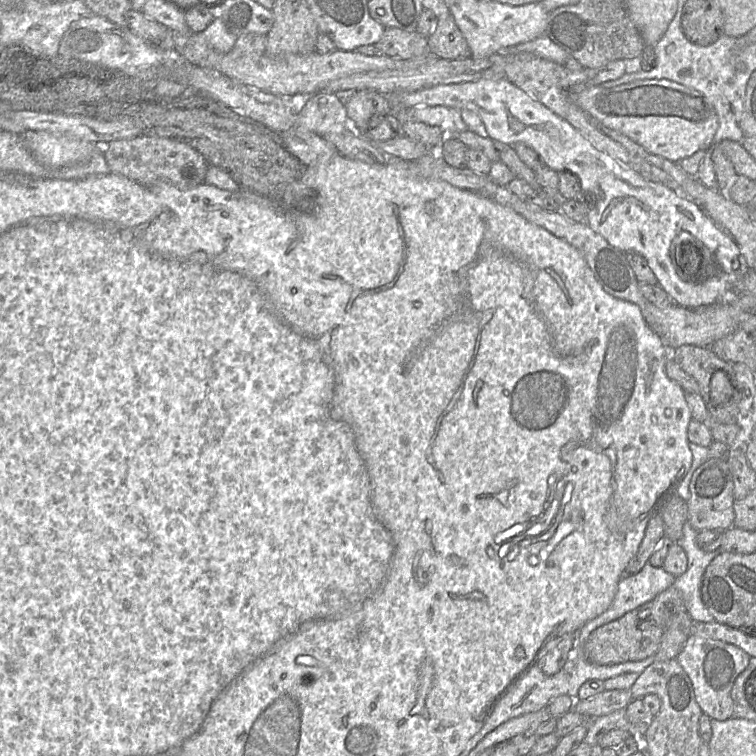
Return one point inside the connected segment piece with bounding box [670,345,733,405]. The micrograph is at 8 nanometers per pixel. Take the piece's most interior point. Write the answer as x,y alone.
700,363

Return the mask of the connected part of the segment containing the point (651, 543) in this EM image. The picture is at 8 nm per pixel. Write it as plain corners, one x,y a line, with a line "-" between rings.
656,513
647,524
645,535
638,551
627,564
626,574
638,573
649,561
650,556
664,538
663,520
660,514

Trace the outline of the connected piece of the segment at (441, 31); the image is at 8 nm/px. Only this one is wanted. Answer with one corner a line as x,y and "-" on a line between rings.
452,17
438,18
432,34
427,38
431,55
446,60
458,60
470,57
466,39

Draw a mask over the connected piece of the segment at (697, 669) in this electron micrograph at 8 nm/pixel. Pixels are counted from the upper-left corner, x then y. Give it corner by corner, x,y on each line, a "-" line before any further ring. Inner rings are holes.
690,635
676,659
689,676
696,701
710,718
725,721
733,717
731,689
739,674
746,669
750,656
739,647
709,637

